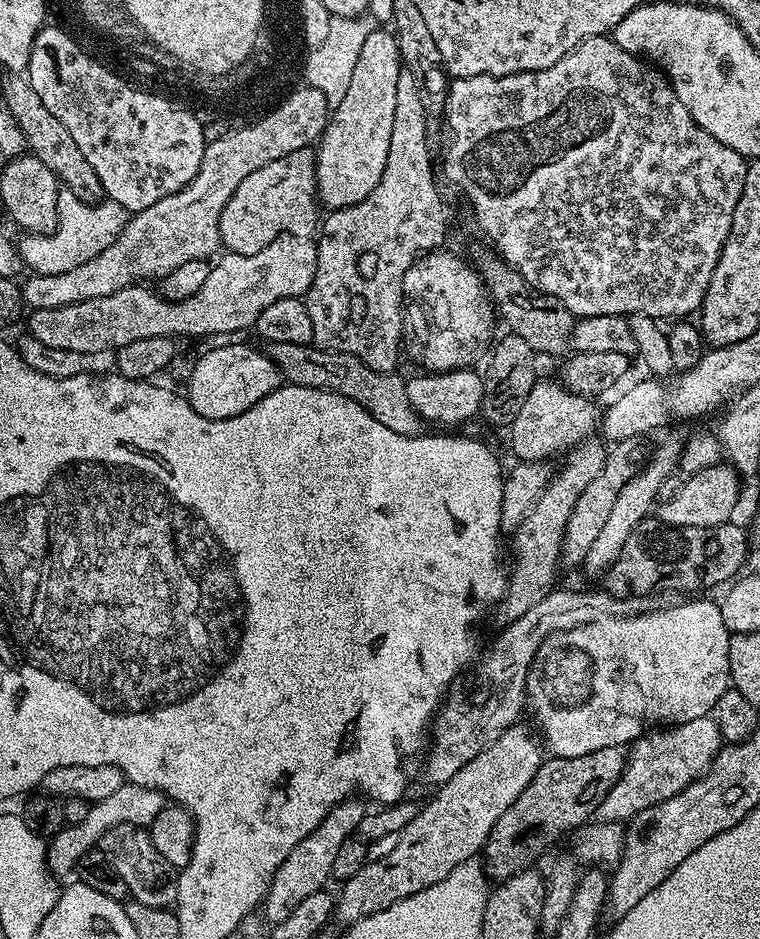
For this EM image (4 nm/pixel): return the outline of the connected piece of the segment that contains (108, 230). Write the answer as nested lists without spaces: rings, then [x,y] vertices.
[[[60,190],[58,194],[58,206],[56,207],[56,231],[50,232],[47,234],[28,234],[25,235],[23,238],[24,241],[19,241],[18,247],[20,250],[20,258],[21,261],[25,265],[28,264],[30,267],[32,267],[31,271],[36,274],[58,274],[59,272],[65,272],[66,270],[74,270],[74,266],[78,266],[82,262],[86,262],[90,258],[94,258],[99,252],[102,250],[106,250],[106,246],[110,246],[112,243],[115,242],[116,236],[119,232],[124,229],[126,225],[126,213],[123,208],[120,207],[119,204],[114,204],[111,202],[97,202],[94,204],[85,204],[84,201],[77,198],[77,196],[74,195],[73,192],[67,191],[67,190]]]

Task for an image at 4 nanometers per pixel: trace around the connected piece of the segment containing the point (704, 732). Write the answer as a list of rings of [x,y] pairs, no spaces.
[[[711,715],[694,718],[685,724],[673,724],[661,727],[659,730],[649,731],[631,745],[624,773],[618,778],[618,782],[614,782],[614,786],[598,805],[599,819],[601,821],[627,822],[642,810],[646,810],[666,798],[674,798],[683,788],[693,784],[699,776],[704,775],[712,767],[712,760],[721,747],[722,739],[719,726]]]

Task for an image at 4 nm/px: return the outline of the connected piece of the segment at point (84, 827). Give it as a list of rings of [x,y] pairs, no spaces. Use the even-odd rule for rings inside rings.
[[[125,782],[118,790],[114,790],[114,794],[110,794],[110,798],[95,801],[89,807],[86,818],[82,818],[82,822],[67,825],[51,837],[48,844],[49,869],[57,873],[64,872],[67,868],[75,869],[82,857],[99,845],[100,839],[106,834],[108,828],[114,827],[121,821],[131,822],[137,826],[151,826],[154,818],[158,818],[158,814],[165,806],[166,797],[157,788]]]

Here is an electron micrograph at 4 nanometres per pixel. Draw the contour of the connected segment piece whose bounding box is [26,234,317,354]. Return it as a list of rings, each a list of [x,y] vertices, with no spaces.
[[[283,235],[280,239],[270,242],[258,254],[238,254],[225,251],[224,257],[217,264],[213,263],[206,274],[206,282],[202,282],[199,290],[194,290],[190,298],[167,300],[159,291],[141,286],[129,286],[114,294],[106,294],[100,298],[90,298],[86,301],[74,302],[64,306],[54,306],[48,310],[31,309],[27,314],[27,335],[38,338],[42,346],[54,346],[54,350],[70,350],[81,354],[88,352],[104,352],[115,350],[134,342],[138,338],[158,338],[159,336],[216,336],[219,332],[240,332],[243,328],[251,329],[256,322],[256,316],[270,306],[270,302],[278,302],[283,296],[303,297],[314,282],[316,273],[315,239],[308,236]]]

